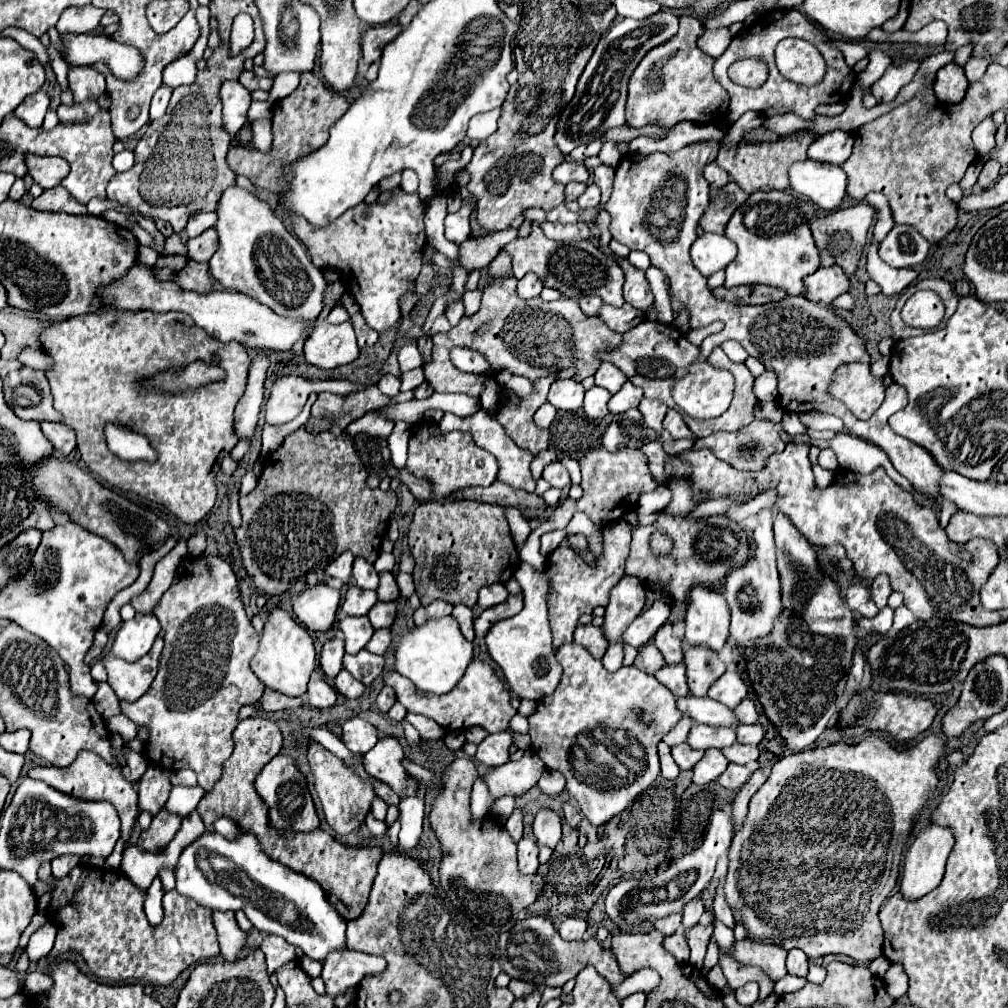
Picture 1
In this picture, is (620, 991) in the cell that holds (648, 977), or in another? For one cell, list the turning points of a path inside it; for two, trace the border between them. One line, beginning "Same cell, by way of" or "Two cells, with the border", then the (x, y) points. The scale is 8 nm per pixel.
Same cell, by way of (634, 985)

